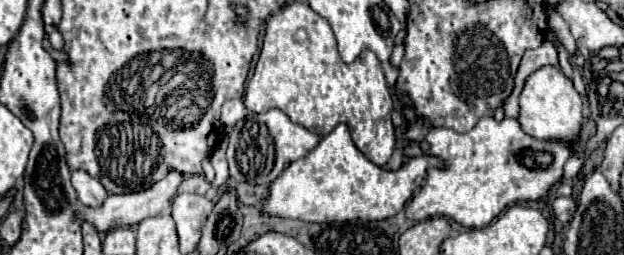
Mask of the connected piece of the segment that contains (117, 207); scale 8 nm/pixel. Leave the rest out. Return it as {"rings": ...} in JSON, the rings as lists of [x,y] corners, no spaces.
{"rings":[[[170,171],[164,179],[160,179],[158,183],[150,185],[144,191],[138,193],[126,193],[126,195],[108,195],[102,207],[96,209],[80,209],[78,219],[82,221],[90,221],[98,231],[106,233],[114,227],[130,227],[130,225],[138,225],[142,219],[152,217],[152,215],[168,215],[170,213],[170,201],[176,193],[176,189],[180,187],[180,183],[184,181],[184,175],[180,171]]]}

